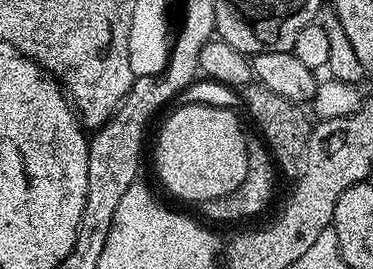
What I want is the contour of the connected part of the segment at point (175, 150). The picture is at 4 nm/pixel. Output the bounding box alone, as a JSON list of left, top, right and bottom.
[156,104,246,202]

